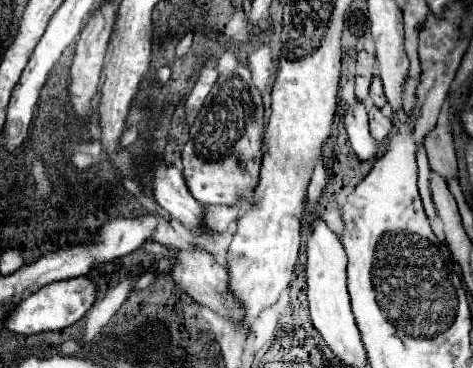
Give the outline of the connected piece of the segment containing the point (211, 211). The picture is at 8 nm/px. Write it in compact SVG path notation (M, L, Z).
M205 206L205 210L207 210L207 216L205 216L203 224L211 230L217 230L217 232L225 232L231 226L231 222L235 222L239 216L239 208Z

